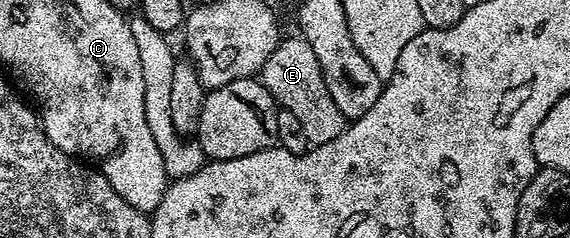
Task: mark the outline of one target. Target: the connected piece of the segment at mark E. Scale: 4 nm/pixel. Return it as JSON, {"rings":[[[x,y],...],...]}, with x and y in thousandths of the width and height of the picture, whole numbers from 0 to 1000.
{"rings":[[[495,160],[482,223],[475,223],[475,239],[468,239],[468,256],[458,282],[454,328],[458,353],[475,391],[488,454],[498,479],[502,466],[528,529],[542,609],[588,592],[588,576],[595,576],[595,559],[605,550],[609,504],[602,475],[595,475],[581,391],[574,391],[574,340],[560,290],[553,206],[546,206],[546,189],[539,189],[535,164]]]}

